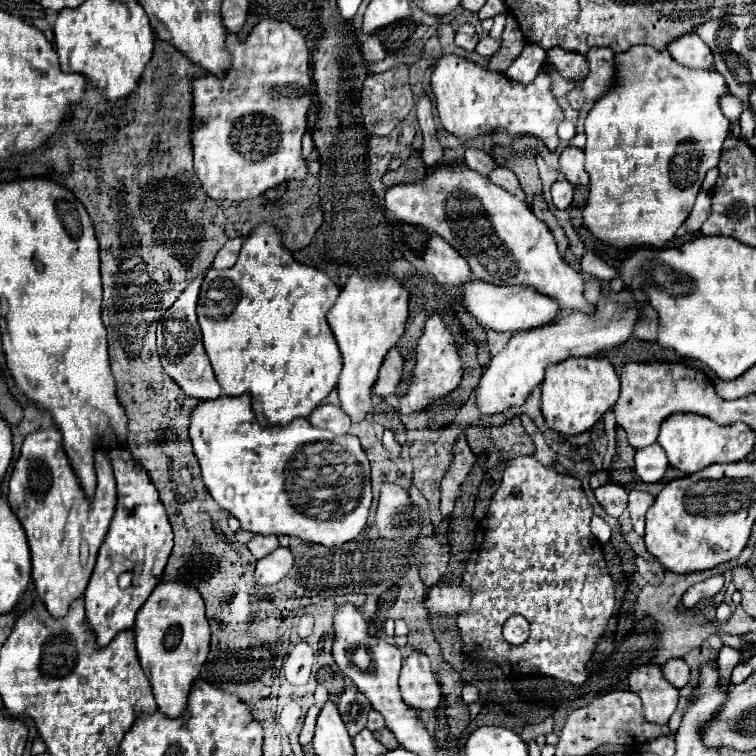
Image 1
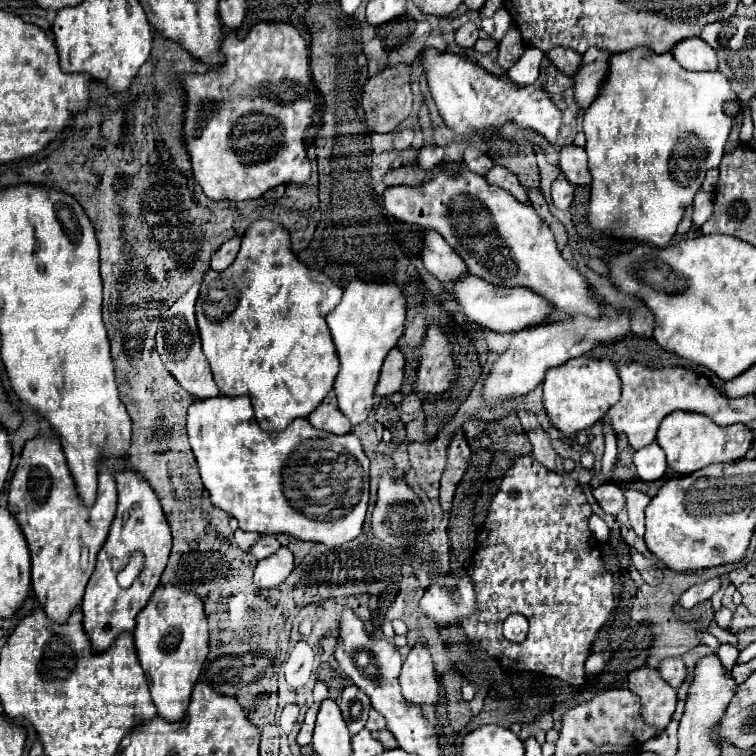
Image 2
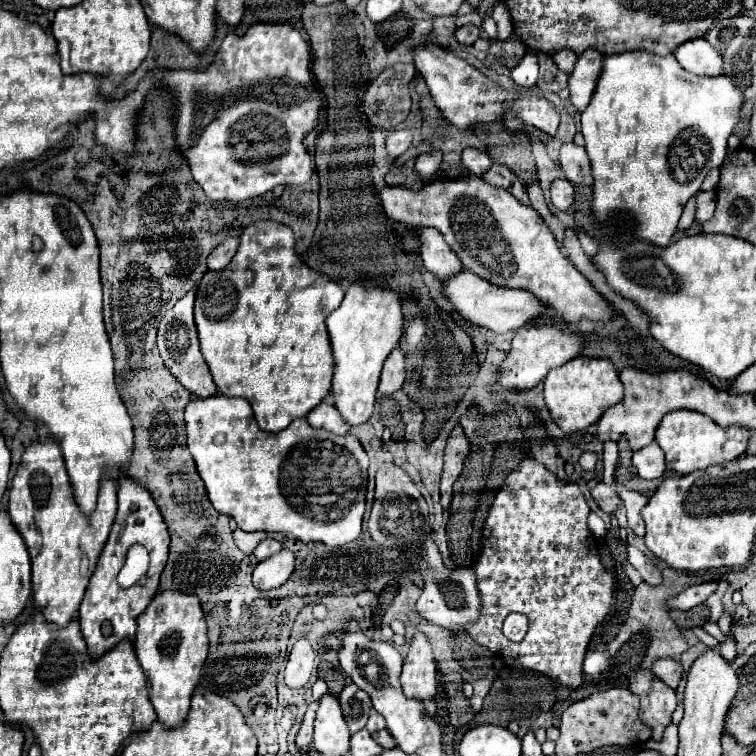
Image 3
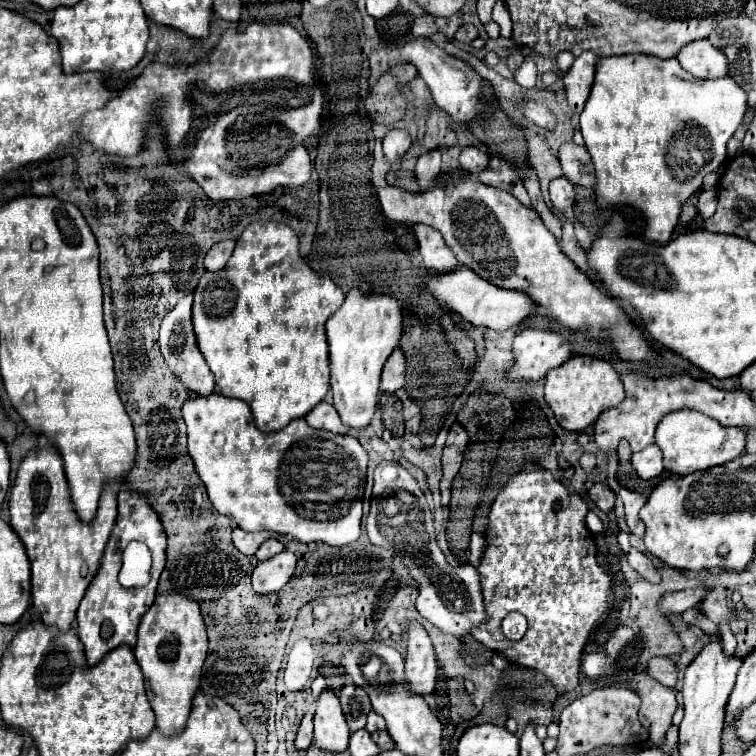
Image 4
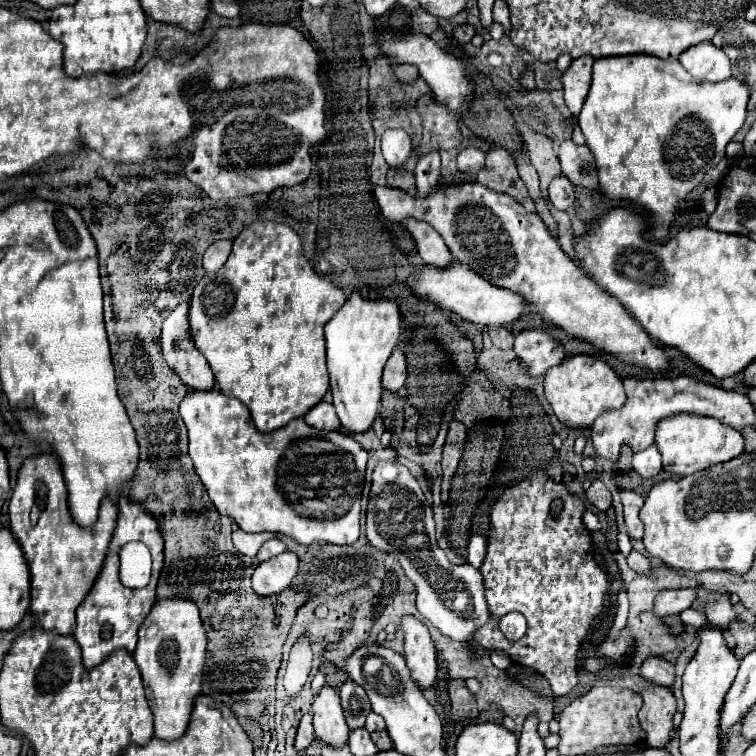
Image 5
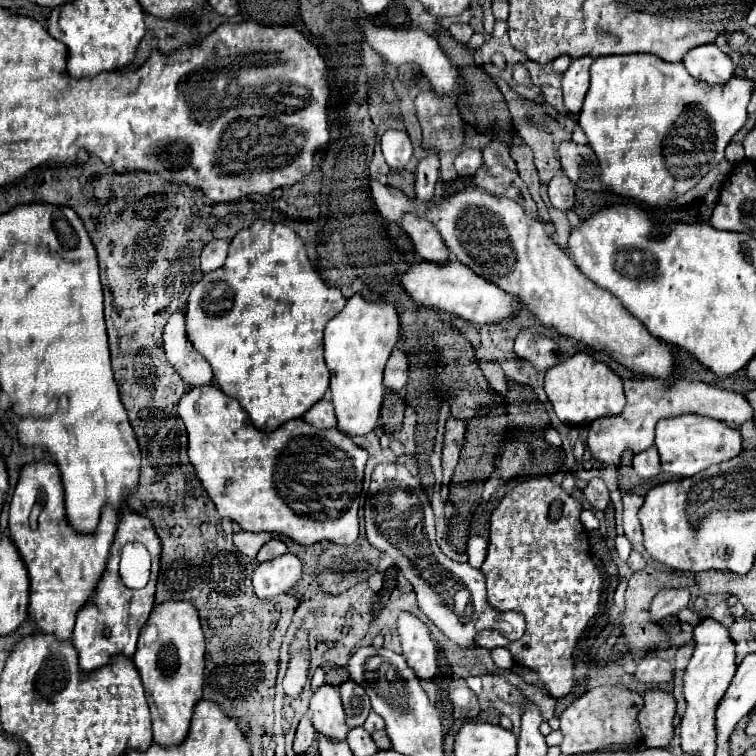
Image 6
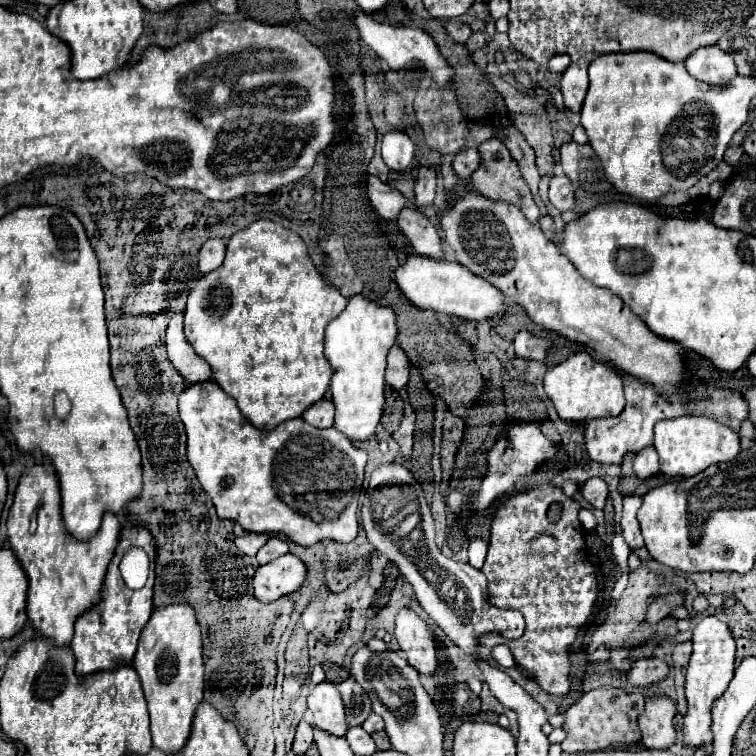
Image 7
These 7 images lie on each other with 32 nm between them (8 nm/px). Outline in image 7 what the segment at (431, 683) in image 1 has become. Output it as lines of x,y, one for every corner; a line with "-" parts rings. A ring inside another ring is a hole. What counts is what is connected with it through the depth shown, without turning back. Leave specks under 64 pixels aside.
400,608
396,616
394,636
404,650
410,666
422,674
432,674
436,670
436,642
428,624
412,608

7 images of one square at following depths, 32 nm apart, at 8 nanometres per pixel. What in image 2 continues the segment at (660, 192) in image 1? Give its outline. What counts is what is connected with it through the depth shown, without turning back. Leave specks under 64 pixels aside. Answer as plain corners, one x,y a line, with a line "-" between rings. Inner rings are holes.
644,46
622,52
622,54
612,54
610,62
608,62
608,76
604,76
598,96
594,98
594,102
586,108
584,112
584,134
586,134
586,152
588,152
588,168
592,174
592,196
590,196
590,206
588,206
588,220
592,224
594,230
604,232
604,234
612,234
616,238
634,238
638,242
648,242
652,246
668,246
668,242
672,240
672,236
676,234
676,226
684,216
686,206
694,200
696,192
700,190
704,176
708,170
718,168
718,164
724,158
724,146
726,140
732,132
732,126
736,124
736,116
728,114
724,110
724,106
728,102
740,102
738,94
732,90
728,78
722,72
688,72
684,68
680,68
680,64
676,64
674,56
670,52
666,54
656,54

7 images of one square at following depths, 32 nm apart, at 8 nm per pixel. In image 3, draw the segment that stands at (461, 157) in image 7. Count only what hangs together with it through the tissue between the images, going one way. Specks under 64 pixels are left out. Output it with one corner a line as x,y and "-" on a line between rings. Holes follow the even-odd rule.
464,148
464,152
462,152
462,166
468,172
480,176
482,172
486,172
490,168
490,164
492,164
492,160
490,160
490,156
486,152
482,152
478,148

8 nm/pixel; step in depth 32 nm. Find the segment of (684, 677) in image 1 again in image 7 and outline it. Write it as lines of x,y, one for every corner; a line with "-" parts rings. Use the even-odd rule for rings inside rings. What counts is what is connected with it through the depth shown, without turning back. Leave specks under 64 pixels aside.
646,658
646,660
638,660
626,672
626,678
628,678
630,686
642,688
642,686
648,686
652,682
660,682
662,678
666,678
666,674
668,674
668,664
664,660

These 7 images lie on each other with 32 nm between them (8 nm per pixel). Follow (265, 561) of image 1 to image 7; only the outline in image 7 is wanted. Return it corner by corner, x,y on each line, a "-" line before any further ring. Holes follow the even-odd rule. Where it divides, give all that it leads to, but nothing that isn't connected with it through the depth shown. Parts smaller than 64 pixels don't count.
280,556
264,566
260,566
254,574
254,594
260,602
272,604
284,596
300,590
308,574
306,564
294,556

